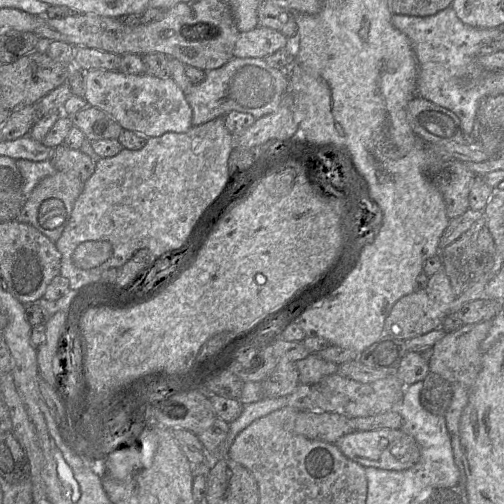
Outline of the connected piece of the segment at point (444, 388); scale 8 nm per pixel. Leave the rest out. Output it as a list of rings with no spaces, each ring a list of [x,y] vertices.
[[[431,371],[422,382],[421,404],[429,412],[444,416],[452,399],[451,383]]]

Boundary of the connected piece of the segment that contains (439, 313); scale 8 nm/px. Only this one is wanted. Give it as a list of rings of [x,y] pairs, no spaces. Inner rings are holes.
[[[440,269],[429,277],[424,289],[405,295],[394,304],[385,320],[383,335],[406,341],[440,328],[454,299],[450,280],[444,269]]]

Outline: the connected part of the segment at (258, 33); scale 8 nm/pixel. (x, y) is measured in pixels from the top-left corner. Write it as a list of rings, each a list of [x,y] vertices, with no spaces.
[[[257,26],[240,32],[233,49],[236,58],[262,58],[279,49],[289,47],[289,39],[272,28]]]

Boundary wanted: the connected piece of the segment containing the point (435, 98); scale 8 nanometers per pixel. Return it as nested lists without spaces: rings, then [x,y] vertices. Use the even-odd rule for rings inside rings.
[[[451,6],[429,16],[392,14],[391,23],[409,38],[415,52],[418,62],[417,95],[453,112],[461,122],[463,133],[470,137],[478,108],[485,98],[482,75],[489,72],[478,64],[478,57],[489,49],[490,43],[497,38],[503,27],[477,28],[469,26],[458,18]]]

